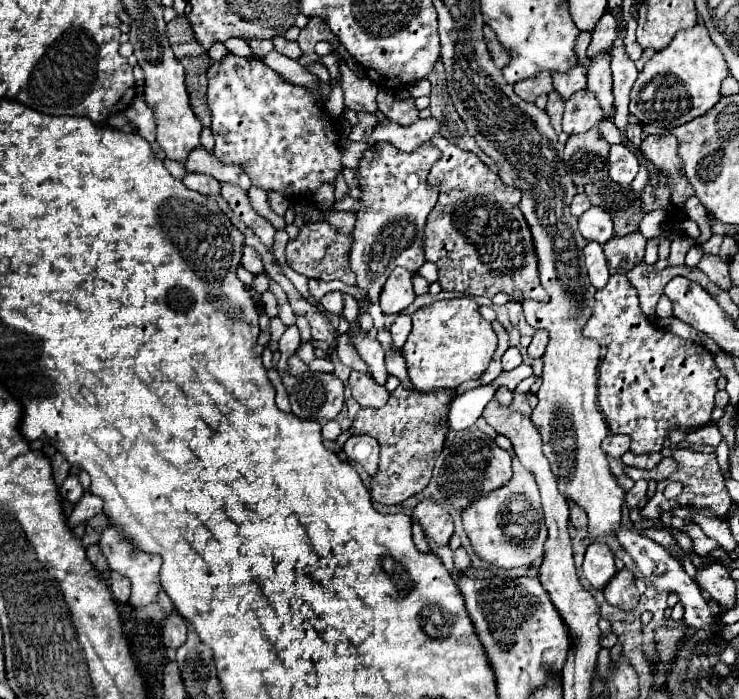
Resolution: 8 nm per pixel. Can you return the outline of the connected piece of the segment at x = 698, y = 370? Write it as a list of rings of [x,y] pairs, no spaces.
[[[611,275],[607,287],[595,293],[593,315],[583,327],[583,335],[597,339],[601,347],[607,347],[599,365],[597,401],[611,433],[627,433],[631,437],[631,451],[635,455],[661,451],[665,437],[673,429],[697,429],[711,423],[711,411],[715,407],[713,395],[717,391],[715,383],[721,377],[711,353],[695,341],[681,339],[671,331],[653,327],[653,323],[643,315],[637,291],[625,275]]]

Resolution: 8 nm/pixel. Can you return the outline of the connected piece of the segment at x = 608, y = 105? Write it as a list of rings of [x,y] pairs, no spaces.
[[[609,53],[593,57],[591,65],[589,65],[589,83],[587,83],[587,89],[593,91],[597,95],[597,99],[601,101],[605,115],[609,115],[613,111],[613,93],[611,93],[613,81],[611,81],[609,61],[611,61]]]

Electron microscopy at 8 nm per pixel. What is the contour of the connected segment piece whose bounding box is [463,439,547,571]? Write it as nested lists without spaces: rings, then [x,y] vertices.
[[[507,439],[505,445],[513,457],[513,477],[507,485],[499,487],[499,491],[489,491],[471,503],[471,507],[463,509],[463,527],[471,539],[475,553],[497,567],[507,571],[511,569],[527,569],[535,559],[543,557],[543,543],[547,539],[547,527],[543,523],[543,509],[539,489],[535,487],[535,479],[525,467],[519,463],[513,447]]]

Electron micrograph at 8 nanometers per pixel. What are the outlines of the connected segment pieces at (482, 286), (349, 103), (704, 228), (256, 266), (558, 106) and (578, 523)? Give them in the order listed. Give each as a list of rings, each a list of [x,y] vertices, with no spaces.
[[[433,135],[431,143],[441,149],[441,159],[433,165],[429,173],[429,183],[439,185],[439,201],[433,207],[427,227],[425,227],[425,257],[437,263],[439,283],[443,291],[457,291],[471,297],[493,297],[495,293],[507,293],[513,301],[537,299],[547,301],[547,291],[539,283],[539,269],[533,251],[533,239],[529,225],[519,211],[521,191],[505,185],[499,175],[495,175],[477,155],[461,151],[441,135]]]
[[[339,59],[337,63],[339,63],[339,71],[341,71],[345,109],[363,109],[363,111],[375,113],[377,111],[375,95],[379,91],[375,87],[375,83],[363,83],[361,79],[357,79],[357,75],[345,65],[343,59]]]
[[[691,197],[691,199],[685,203],[685,213],[687,213],[687,217],[691,217],[695,223],[699,223],[701,237],[697,239],[697,243],[703,245],[705,241],[709,241],[709,237],[711,237],[711,227],[709,227],[707,211],[705,211],[705,207],[701,205],[701,201],[699,201],[697,197]]]
[[[243,247],[243,267],[247,271],[251,271],[253,275],[263,273],[263,261],[261,261],[259,253],[253,247]]]
[[[553,89],[549,93],[549,101],[547,101],[547,115],[551,117],[551,125],[557,133],[561,133],[561,115],[563,115],[563,107],[565,107],[565,101],[563,97]]]
[[[569,499],[569,507],[571,507],[571,523],[573,523],[573,527],[585,527],[587,525],[587,513],[579,507],[579,505],[575,505],[575,501],[573,499]]]

